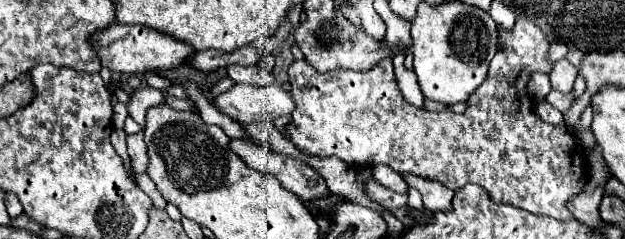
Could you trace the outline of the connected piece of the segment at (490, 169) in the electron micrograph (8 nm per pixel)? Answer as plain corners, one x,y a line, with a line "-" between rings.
517,17
511,31
499,31
499,51
489,65
489,75
467,99
467,109
461,115
451,111
431,113
407,103
395,81
391,59
381,59
377,67
361,73
347,69
319,73
307,61
295,61
289,67
291,97
295,101
295,111
291,113
293,121
287,125
289,141
303,153
315,157
337,157
353,167
383,163
399,173
413,173
443,183
453,191
459,191
467,183
475,183
489,193
493,203
525,207
535,215
567,221
571,217
567,201
585,189
589,167
585,149
573,131
565,123
551,125
535,113
527,83
533,73
551,73
553,65
547,59
547,51
547,35
531,19

